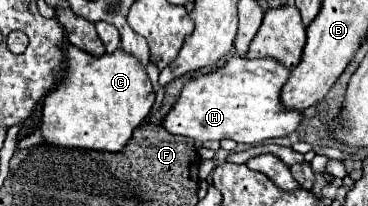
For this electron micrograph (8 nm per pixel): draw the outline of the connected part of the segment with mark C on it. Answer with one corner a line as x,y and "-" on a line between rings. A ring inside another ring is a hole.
67,45
65,51
67,57
65,57
63,81
43,101
43,123
41,123
43,139
51,145
67,145
67,147
79,147
89,151
109,151
109,153
121,151
131,139
135,127
139,127
145,121
155,101
155,91
145,69
139,65
137,59
123,53
123,49
111,55
105,53
103,57
93,57
73,45

